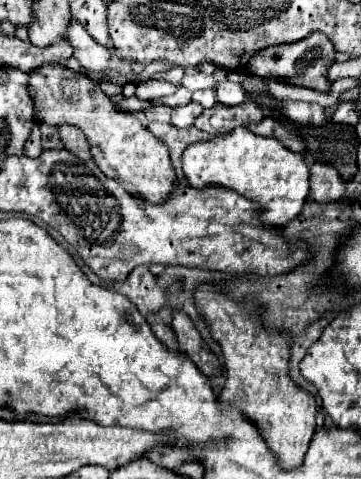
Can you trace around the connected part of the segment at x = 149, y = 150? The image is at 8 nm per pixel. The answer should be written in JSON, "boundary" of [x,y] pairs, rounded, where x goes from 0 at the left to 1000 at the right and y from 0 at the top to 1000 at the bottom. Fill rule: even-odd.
{"boundary":[[[116,136],[78,152],[78,194],[94,215],[94,253],[141,263],[205,261],[205,265],[216,265],[249,299],[249,315],[255,315],[266,344],[283,353],[283,361],[299,374],[327,378],[355,403],[410,415],[421,424],[443,424],[460,415],[460,407],[471,407],[488,365],[482,365],[460,303],[449,294],[438,294],[371,240],[321,232],[305,203],[266,177],[260,165],[249,165],[233,152],[205,152],[183,140]]]}

